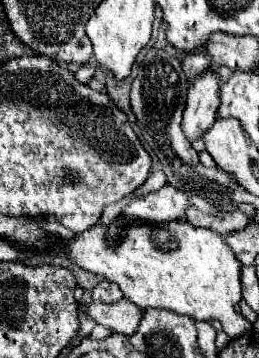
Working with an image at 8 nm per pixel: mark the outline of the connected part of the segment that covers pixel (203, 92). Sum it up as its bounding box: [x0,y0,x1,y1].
[181,71,219,143]

